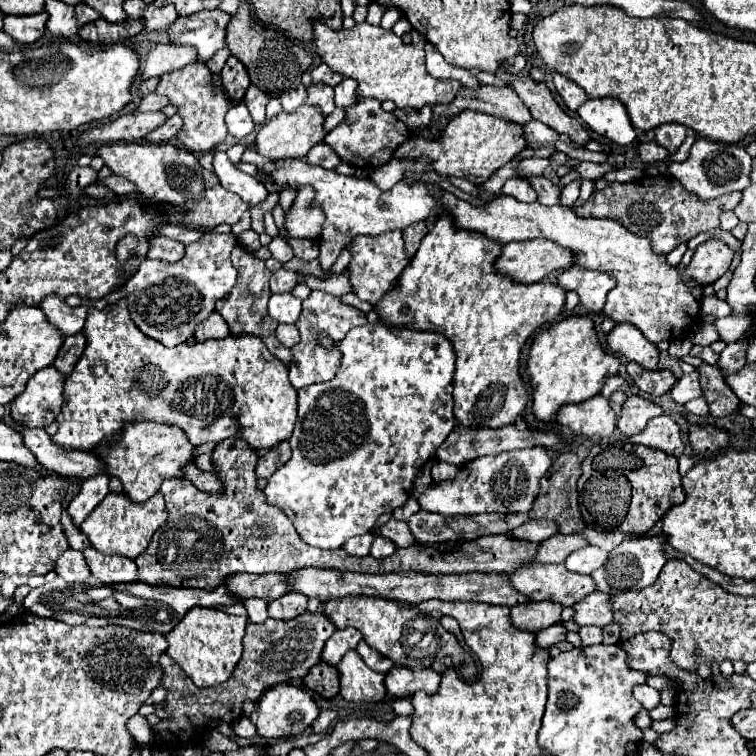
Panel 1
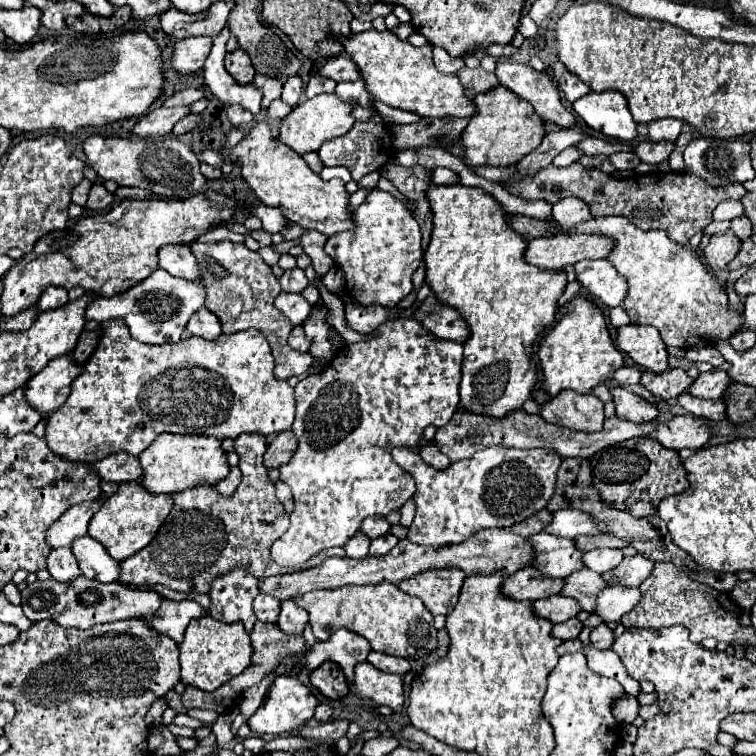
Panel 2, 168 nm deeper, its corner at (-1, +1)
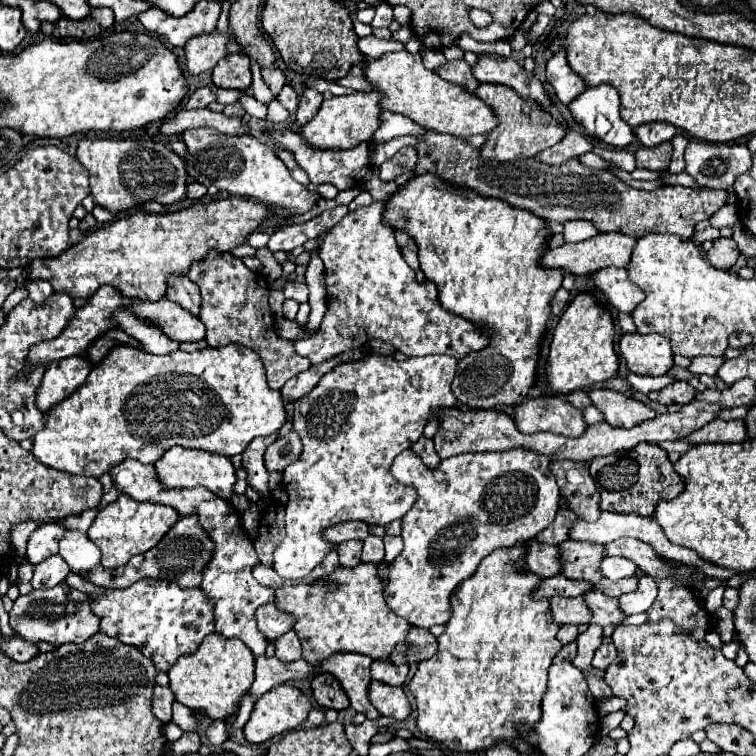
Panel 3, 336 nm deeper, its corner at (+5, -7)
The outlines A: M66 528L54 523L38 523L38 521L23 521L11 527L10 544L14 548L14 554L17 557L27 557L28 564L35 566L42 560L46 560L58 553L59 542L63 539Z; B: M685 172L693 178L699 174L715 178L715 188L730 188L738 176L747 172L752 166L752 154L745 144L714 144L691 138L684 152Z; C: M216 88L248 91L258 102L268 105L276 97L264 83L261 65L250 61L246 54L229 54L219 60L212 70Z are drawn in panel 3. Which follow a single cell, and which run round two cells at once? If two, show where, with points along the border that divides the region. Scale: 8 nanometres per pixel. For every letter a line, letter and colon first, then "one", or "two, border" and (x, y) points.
A: two, border (42, 524), (28, 537), (25, 555)
B: one
C: two, border (250, 61), (251, 83), (248, 90)

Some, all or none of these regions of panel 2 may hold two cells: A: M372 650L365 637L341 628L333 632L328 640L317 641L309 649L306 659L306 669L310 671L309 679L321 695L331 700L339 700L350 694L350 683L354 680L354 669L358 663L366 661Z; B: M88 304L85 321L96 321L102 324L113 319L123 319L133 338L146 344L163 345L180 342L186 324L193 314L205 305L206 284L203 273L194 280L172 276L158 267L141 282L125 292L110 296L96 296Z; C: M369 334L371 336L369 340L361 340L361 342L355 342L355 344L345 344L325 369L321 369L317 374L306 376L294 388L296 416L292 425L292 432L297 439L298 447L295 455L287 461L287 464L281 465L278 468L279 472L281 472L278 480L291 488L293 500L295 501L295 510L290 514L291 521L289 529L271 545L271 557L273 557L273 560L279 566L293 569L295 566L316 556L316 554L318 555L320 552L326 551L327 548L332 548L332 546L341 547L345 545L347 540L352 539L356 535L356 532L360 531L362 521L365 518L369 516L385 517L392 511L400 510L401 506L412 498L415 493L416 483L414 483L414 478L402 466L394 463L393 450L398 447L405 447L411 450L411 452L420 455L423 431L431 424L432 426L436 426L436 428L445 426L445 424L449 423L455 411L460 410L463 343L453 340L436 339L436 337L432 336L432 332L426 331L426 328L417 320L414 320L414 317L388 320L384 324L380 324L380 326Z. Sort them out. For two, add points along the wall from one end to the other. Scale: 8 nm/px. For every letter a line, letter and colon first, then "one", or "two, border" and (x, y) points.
A: two, border (310, 671), (325, 660), (330, 660), (340, 667), (349, 683)
B: one
C: one

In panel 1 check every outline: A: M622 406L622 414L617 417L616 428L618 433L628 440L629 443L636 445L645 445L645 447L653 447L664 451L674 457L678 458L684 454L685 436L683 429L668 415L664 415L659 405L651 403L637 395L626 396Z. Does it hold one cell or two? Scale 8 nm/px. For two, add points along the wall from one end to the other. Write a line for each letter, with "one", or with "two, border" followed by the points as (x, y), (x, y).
A: two, border (663, 414), (652, 418), (639, 432), (632, 434), (626, 439)

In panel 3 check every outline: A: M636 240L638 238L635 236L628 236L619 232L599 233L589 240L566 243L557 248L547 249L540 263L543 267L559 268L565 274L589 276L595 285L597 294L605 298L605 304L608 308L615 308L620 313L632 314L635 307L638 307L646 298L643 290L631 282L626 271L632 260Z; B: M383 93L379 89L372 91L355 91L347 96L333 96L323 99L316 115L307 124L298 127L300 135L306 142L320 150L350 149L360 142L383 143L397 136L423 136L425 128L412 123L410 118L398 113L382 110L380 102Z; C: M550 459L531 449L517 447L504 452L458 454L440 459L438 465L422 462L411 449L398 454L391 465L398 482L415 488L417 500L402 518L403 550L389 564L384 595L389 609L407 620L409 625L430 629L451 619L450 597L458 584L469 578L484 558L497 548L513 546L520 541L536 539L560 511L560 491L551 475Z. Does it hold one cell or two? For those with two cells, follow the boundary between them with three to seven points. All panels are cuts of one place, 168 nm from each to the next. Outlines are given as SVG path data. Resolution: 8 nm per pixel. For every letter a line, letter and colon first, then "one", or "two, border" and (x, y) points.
A: two, border (625, 269), (613, 266), (603, 267), (594, 271), (589, 276)
B: two, border (382, 110), (379, 115), (380, 123), (371, 141)
C: one

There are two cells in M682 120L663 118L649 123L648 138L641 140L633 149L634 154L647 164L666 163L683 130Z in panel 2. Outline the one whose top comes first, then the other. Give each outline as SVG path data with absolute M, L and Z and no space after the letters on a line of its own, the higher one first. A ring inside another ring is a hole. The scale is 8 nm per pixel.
M663 118L649 123L648 139L652 142L676 142L683 130L682 120Z
M647 138L641 140L639 145L637 145L633 151L634 154L641 159L641 162L658 165L659 163L666 163L668 161L669 155L672 155L674 148L674 142L652 142L652 140Z

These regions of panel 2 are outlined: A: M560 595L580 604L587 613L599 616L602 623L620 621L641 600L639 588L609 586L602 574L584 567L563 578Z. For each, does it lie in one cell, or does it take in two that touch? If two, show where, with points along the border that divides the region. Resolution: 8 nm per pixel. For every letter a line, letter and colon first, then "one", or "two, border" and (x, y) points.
A: two, border (607, 586), (603, 587), (596, 594), (592, 612)

